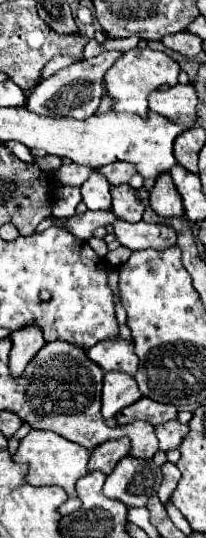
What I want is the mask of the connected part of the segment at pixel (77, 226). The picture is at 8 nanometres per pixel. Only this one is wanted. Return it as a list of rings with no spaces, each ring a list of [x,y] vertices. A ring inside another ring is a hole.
[[[87,211],[83,215],[71,215],[67,219],[55,219],[55,225],[69,229],[69,233],[73,233],[77,239],[89,241],[97,227],[113,225],[113,221],[117,221],[117,217],[113,217],[113,213],[93,213],[93,211]]]

